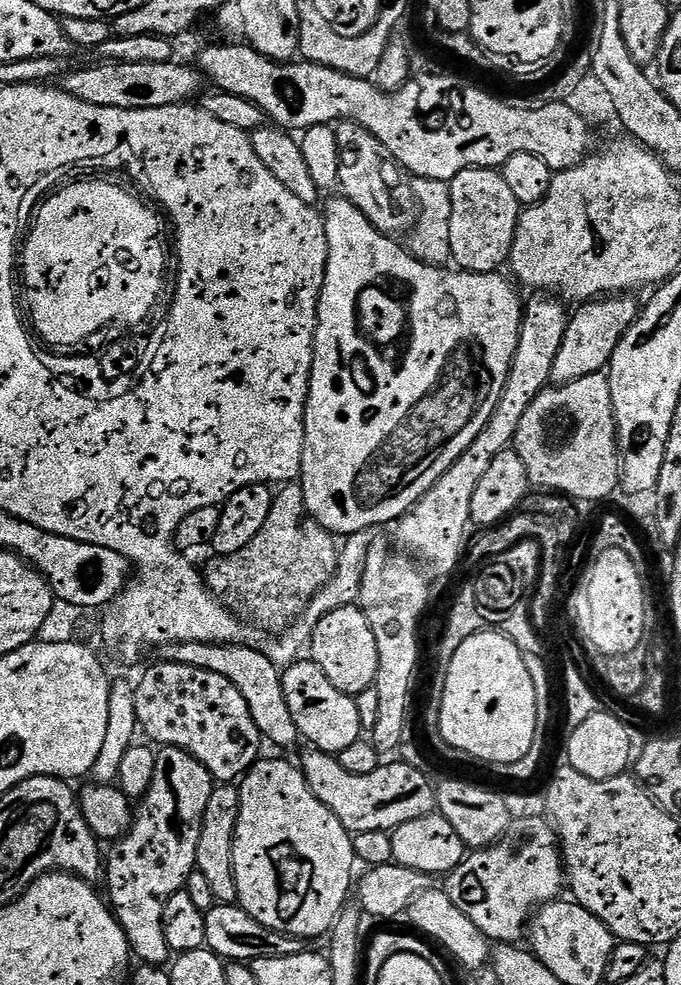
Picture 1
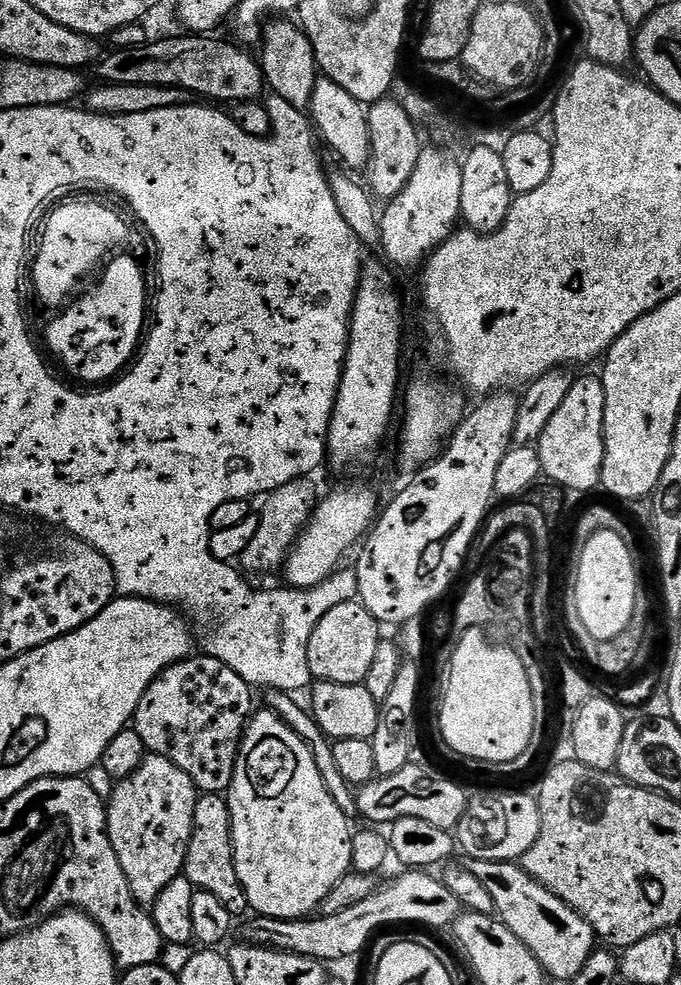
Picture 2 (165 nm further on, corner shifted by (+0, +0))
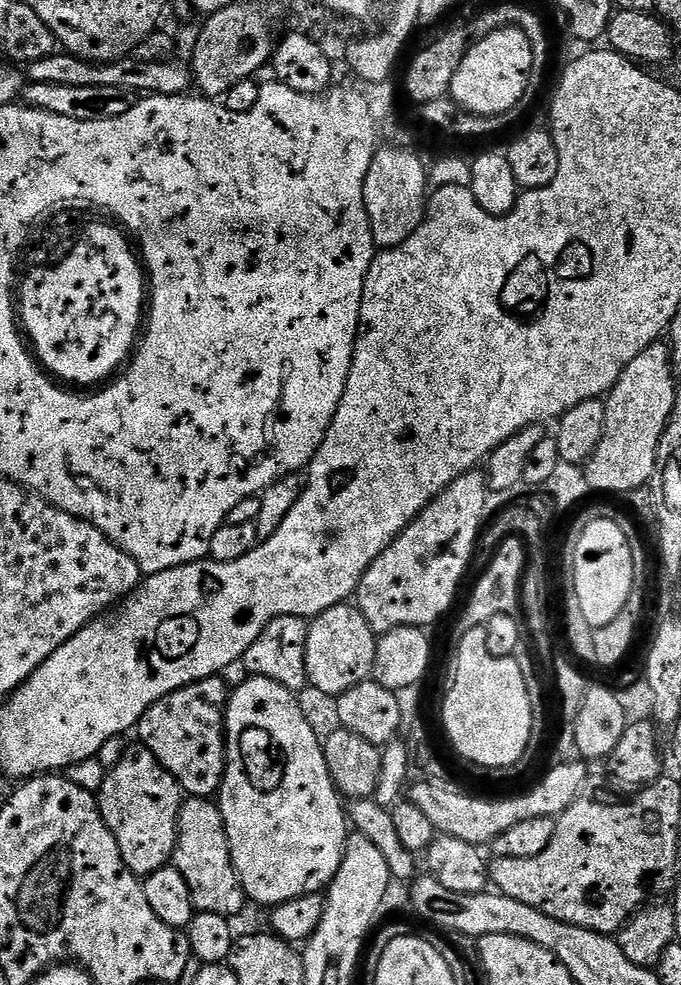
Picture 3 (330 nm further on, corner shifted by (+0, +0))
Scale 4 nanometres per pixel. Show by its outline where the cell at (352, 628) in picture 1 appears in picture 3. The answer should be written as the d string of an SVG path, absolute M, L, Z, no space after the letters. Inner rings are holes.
M345 602L318 614L309 623L306 638L306 674L308 684L324 696L335 698L355 684L369 679L374 666L377 633L366 622L355 603Z

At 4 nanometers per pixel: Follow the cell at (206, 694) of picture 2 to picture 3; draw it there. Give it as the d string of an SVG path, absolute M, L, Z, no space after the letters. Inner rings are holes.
M211 676L166 694L166 698L154 702L154 706L146 710L146 714L138 725L139 743L143 744L146 750L150 750L150 754L154 754L158 762L162 762L167 772L174 774L174 778L188 796L215 797L219 793L220 783L224 781L224 767L228 761L228 745L224 735L224 712L228 708L230 688L222 681L220 676Z

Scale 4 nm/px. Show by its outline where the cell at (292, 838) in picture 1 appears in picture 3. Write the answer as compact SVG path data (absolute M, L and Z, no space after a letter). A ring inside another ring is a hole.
M249 675L248 680L241 682L237 688L231 689L228 698L228 708L224 712L224 735L228 745L228 761L224 767L224 781L220 783L218 793L218 803L222 810L222 818L226 826L226 834L230 842L230 854L232 864L236 868L238 878L244 887L244 895L249 901L256 904L268 904L275 906L285 904L299 896L305 896L311 892L320 892L327 889L328 885L338 874L338 866L342 866L344 857L344 847L348 845L350 835L350 820L346 815L346 804L339 792L336 791L334 782L330 778L330 770L326 766L324 757L324 745L321 737L316 737L316 732L312 729L312 724L308 721L308 716L304 713L304 708L299 704L297 693L292 692L286 686L274 682L270 678Z

